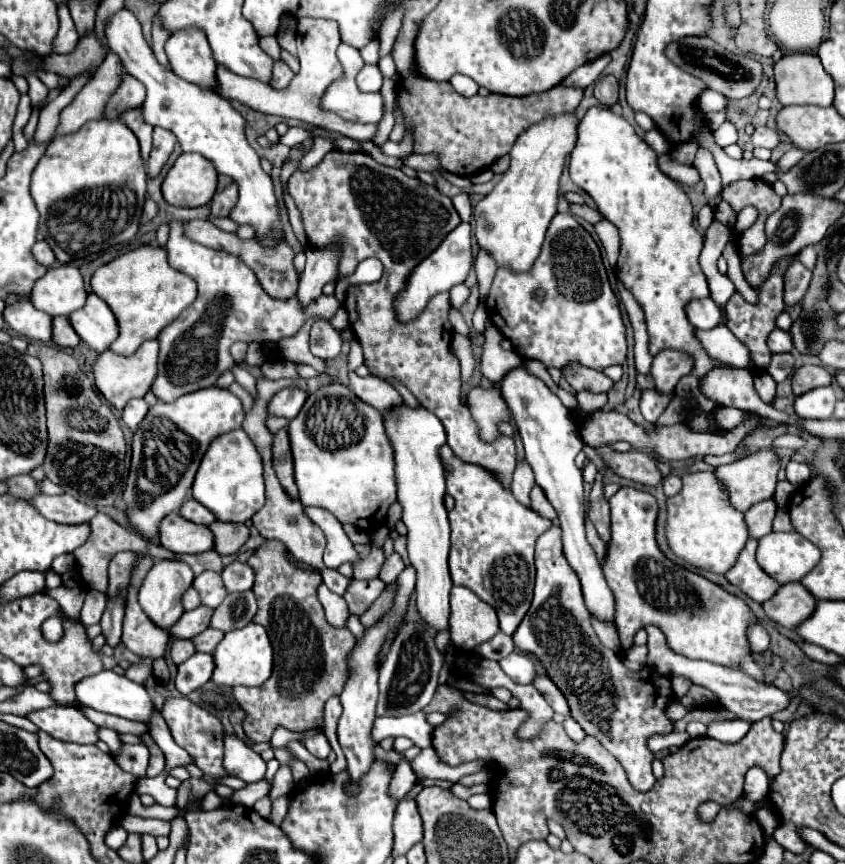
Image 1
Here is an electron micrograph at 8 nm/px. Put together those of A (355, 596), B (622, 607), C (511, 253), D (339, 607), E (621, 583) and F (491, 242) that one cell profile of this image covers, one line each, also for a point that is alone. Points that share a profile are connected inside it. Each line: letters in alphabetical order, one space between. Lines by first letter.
A
B E
C F
D

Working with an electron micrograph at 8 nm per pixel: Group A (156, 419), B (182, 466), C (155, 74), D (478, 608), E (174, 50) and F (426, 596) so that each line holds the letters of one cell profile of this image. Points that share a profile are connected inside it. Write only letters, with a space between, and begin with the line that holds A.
A B
C
D
E
F

